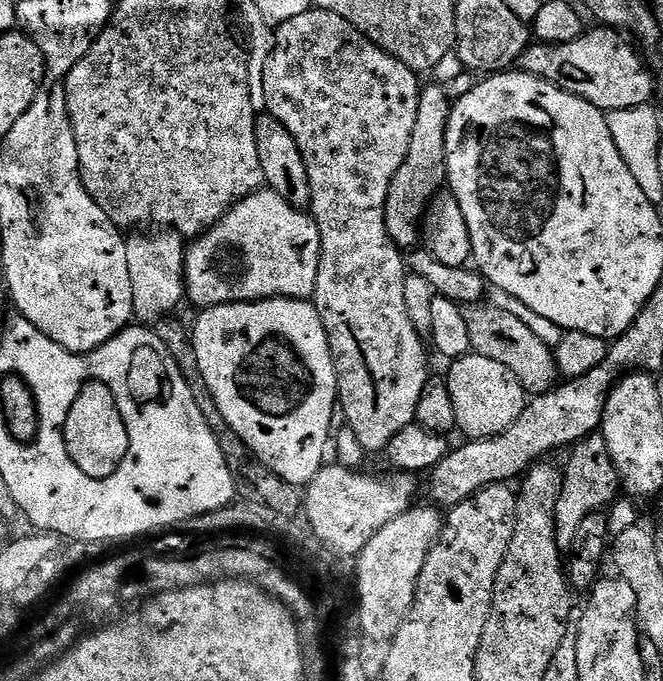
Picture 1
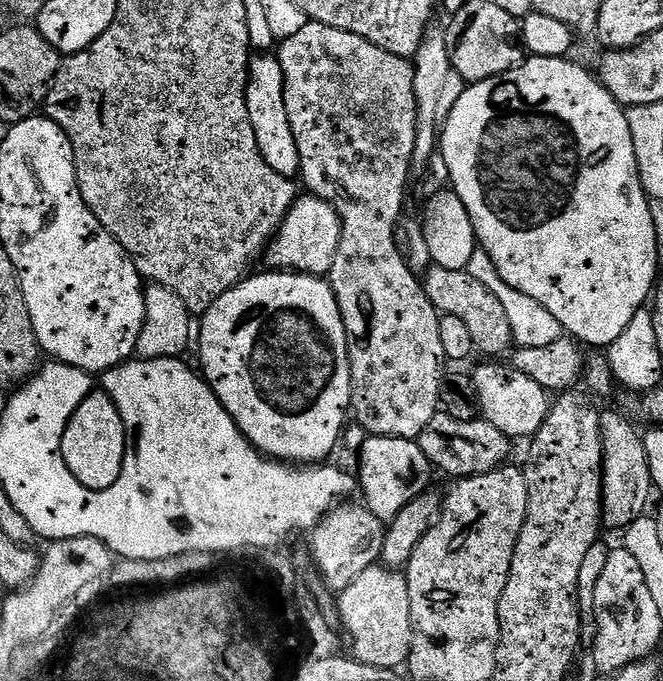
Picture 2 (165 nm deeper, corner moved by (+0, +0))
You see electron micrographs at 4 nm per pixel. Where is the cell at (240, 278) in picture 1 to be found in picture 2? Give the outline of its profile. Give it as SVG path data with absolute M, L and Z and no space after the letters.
M311 194L301 195L292 204L280 229L272 237L266 249L267 267L286 272L303 272L305 276L327 277L334 266L334 254L338 254L340 219L324 200Z

